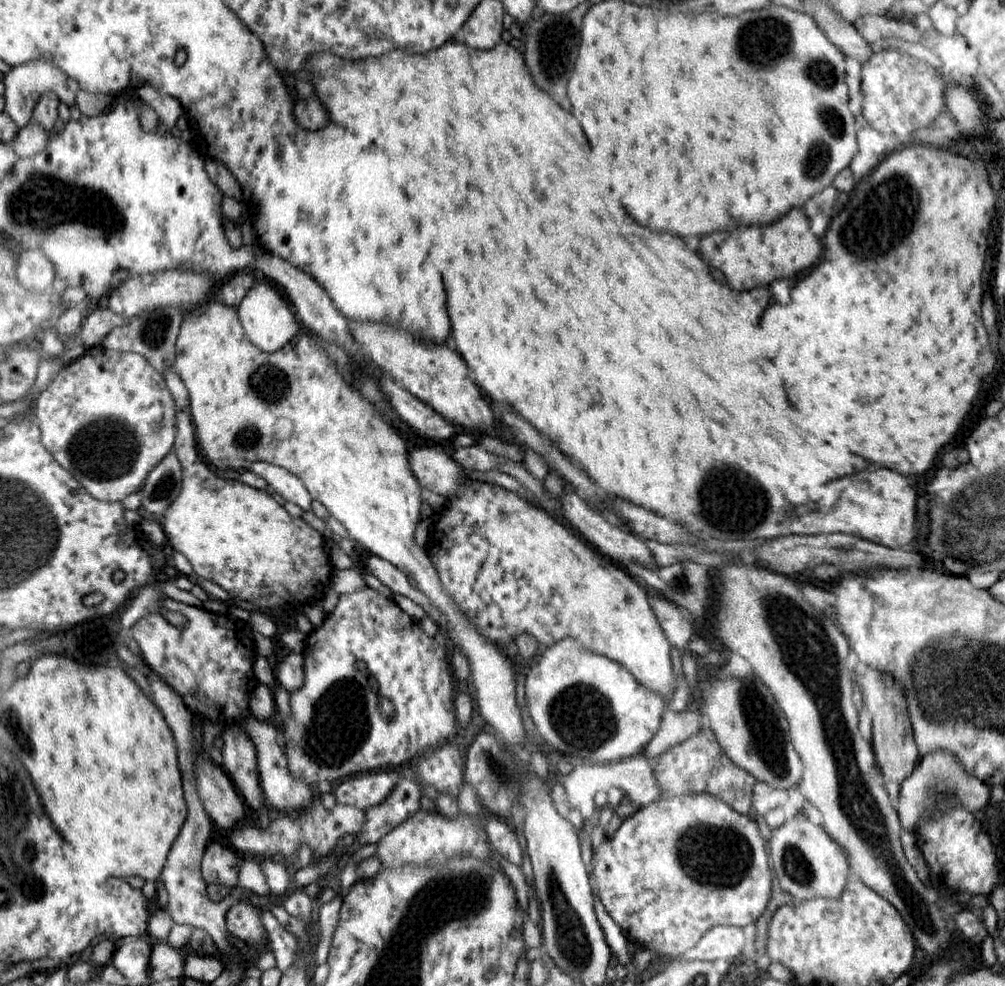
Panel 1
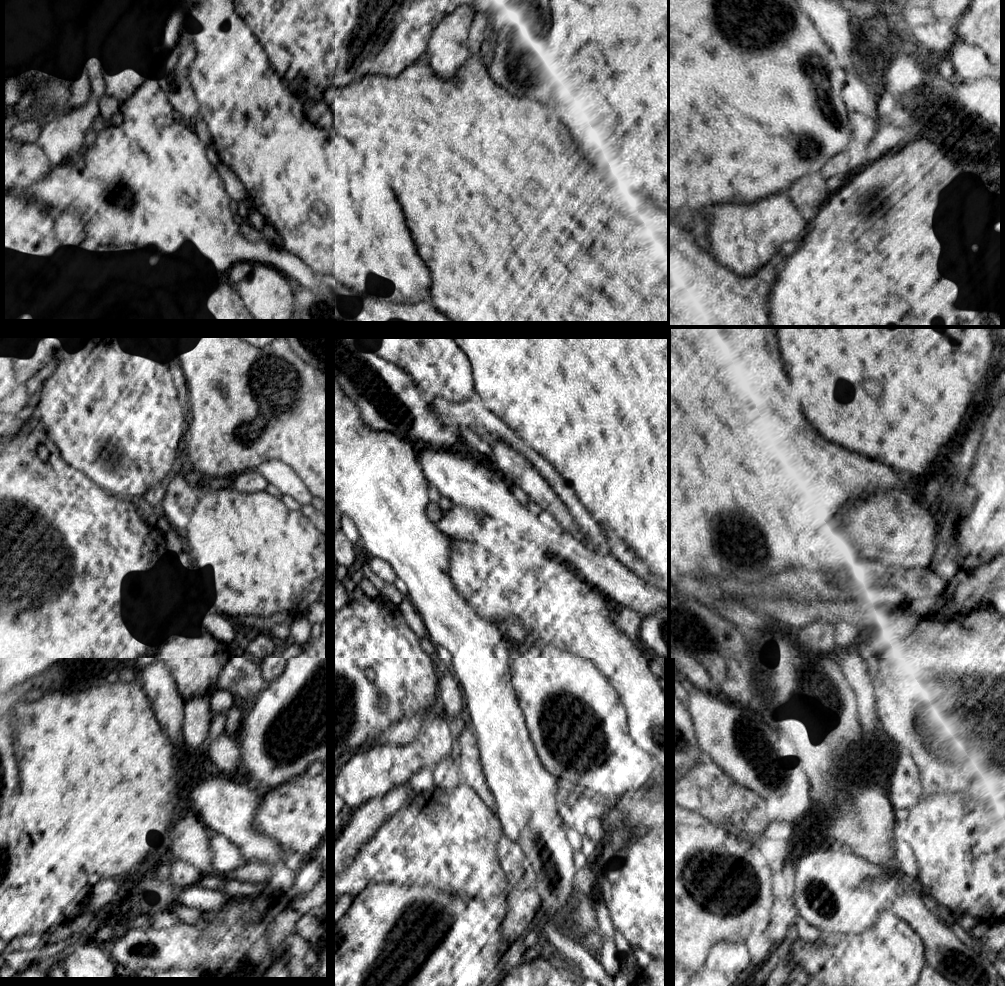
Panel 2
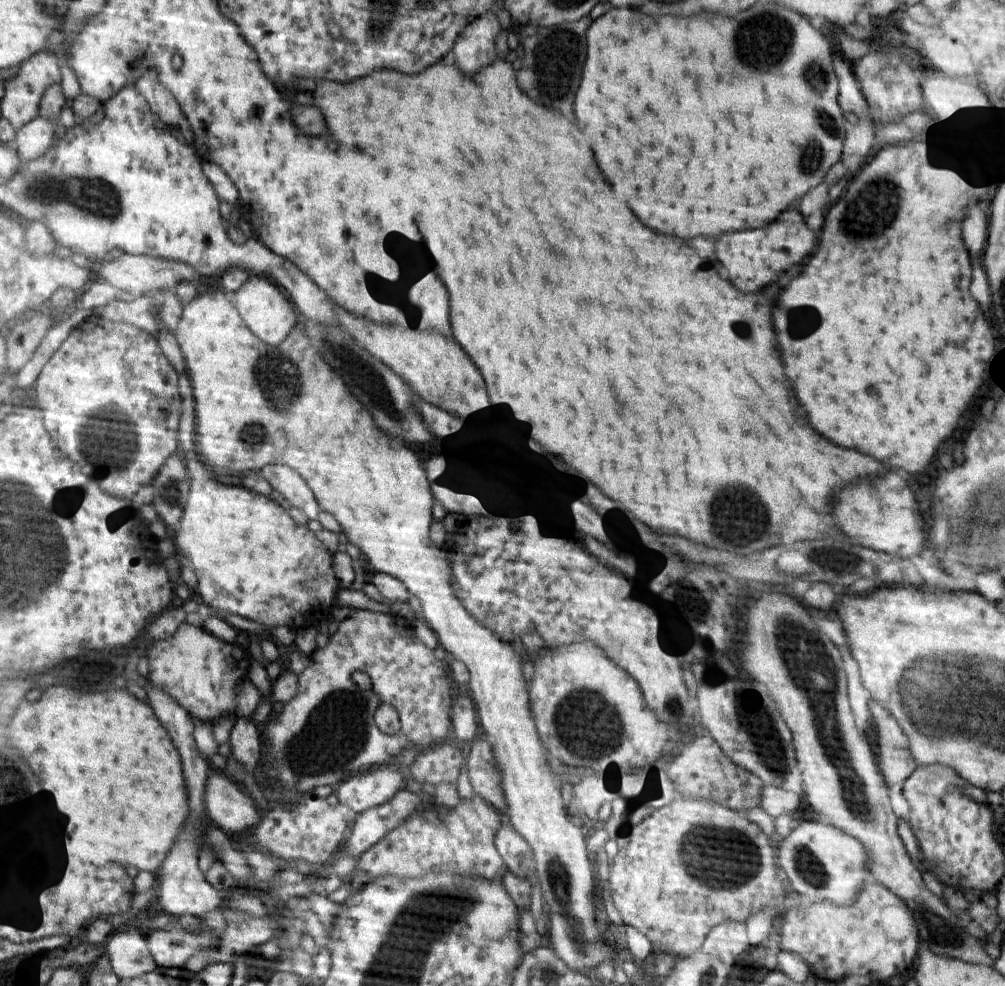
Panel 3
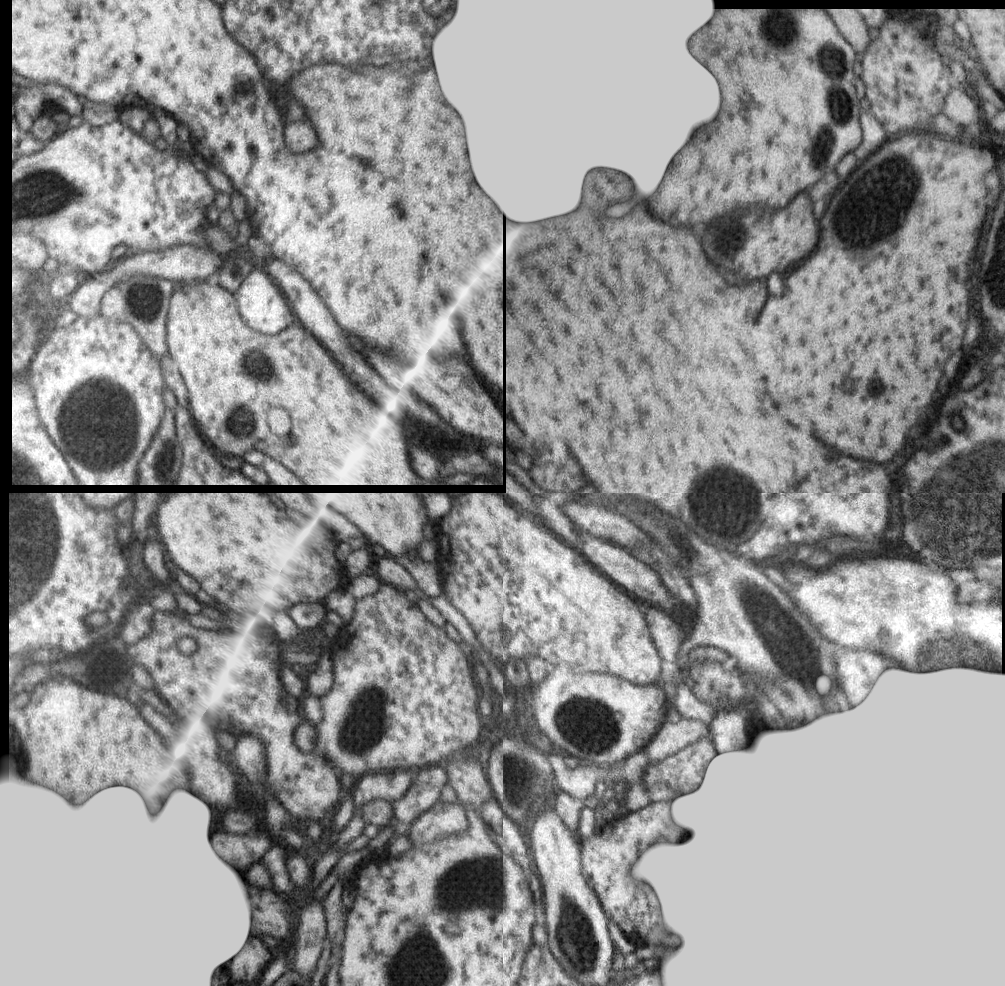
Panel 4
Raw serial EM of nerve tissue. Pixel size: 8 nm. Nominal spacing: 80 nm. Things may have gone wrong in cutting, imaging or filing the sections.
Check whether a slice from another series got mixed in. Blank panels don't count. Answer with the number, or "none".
none

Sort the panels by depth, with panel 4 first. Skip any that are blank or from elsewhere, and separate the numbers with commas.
4, 1, 3, 2

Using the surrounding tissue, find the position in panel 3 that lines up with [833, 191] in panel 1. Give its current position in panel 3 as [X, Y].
[827, 187]

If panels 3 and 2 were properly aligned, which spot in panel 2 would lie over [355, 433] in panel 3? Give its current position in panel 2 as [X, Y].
[347, 424]

